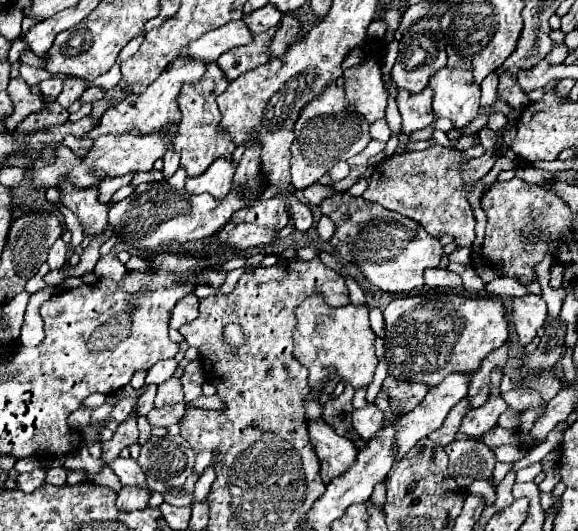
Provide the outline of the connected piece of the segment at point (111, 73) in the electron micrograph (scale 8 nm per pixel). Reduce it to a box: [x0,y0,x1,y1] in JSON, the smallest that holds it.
[78,64,122,91]

